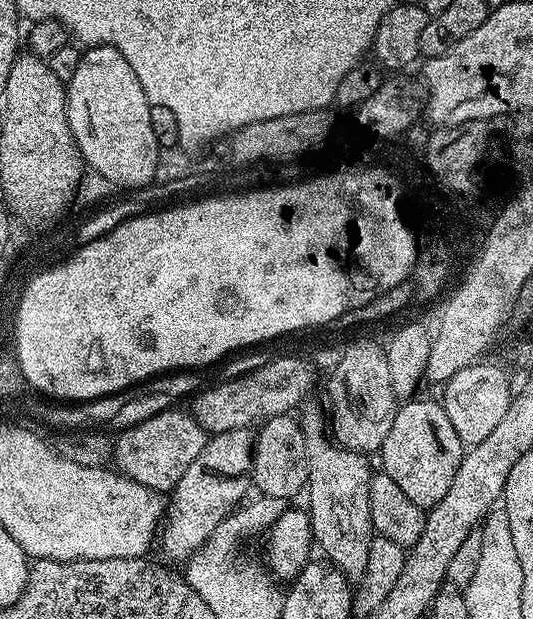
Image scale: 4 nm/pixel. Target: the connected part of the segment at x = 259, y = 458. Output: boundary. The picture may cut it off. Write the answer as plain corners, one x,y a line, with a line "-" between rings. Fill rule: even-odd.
294,414
275,415
272,419
264,419
254,436
252,449
252,465
249,474
260,496
268,495
284,501
290,501
295,494
302,492
307,486
307,454
305,453
305,437
300,420

